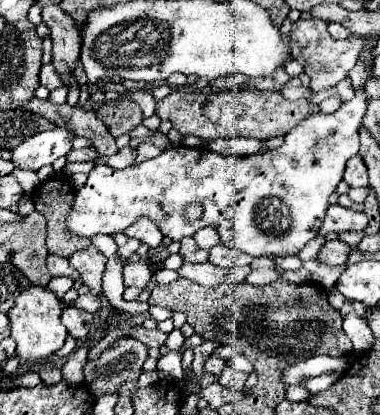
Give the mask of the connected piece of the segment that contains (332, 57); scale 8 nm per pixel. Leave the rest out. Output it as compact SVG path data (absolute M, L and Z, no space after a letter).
M304 17L298 19L296 23L292 23L292 57L304 67L304 73L310 73L310 91L318 93L318 91L326 91L328 87L340 83L342 79L348 77L350 67L356 65L360 53L362 53L362 45L364 45L364 37L360 35L350 35L350 39L344 41L336 41L330 37L328 33L328 23L322 19L314 19L314 17Z

